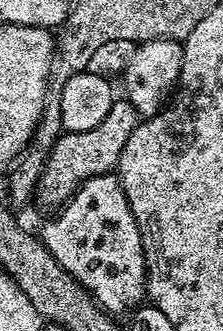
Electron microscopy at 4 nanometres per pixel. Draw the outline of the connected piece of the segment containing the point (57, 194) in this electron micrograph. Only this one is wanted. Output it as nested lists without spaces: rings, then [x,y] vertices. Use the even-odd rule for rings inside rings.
[[[120,97],[113,102],[110,113],[106,113],[103,121],[94,125],[94,129],[86,129],[82,133],[64,131],[56,138],[56,144],[44,162],[44,172],[36,186],[35,198],[41,199],[48,207],[60,209],[90,177],[115,172],[120,166],[122,149],[126,149],[126,141],[130,141],[130,133],[134,133],[141,119],[134,105],[130,105],[127,98]]]

